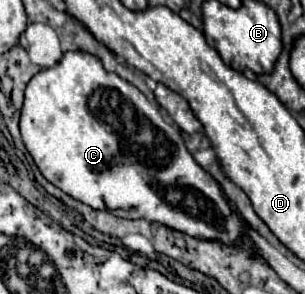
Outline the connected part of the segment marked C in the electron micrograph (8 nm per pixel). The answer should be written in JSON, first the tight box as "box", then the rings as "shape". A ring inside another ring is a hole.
{"box":[21,52,245,244],"shape":[[[65,52],[59,64],[31,78],[21,110],[21,136],[41,174],[65,194],[95,210],[121,210],[127,212],[127,218],[145,218],[201,240],[233,244],[241,242],[245,234],[243,220],[229,208],[221,186],[185,148],[179,128],[165,120],[159,108],[133,84],[107,72],[101,60],[87,52]]]}

